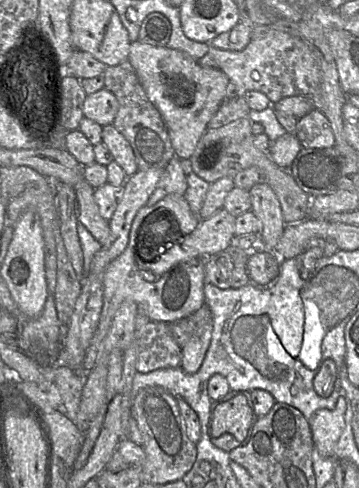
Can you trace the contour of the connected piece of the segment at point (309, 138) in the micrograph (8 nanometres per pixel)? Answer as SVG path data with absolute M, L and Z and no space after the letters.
M317 109L297 121L296 137L304 149L329 148L336 144L329 120Z

